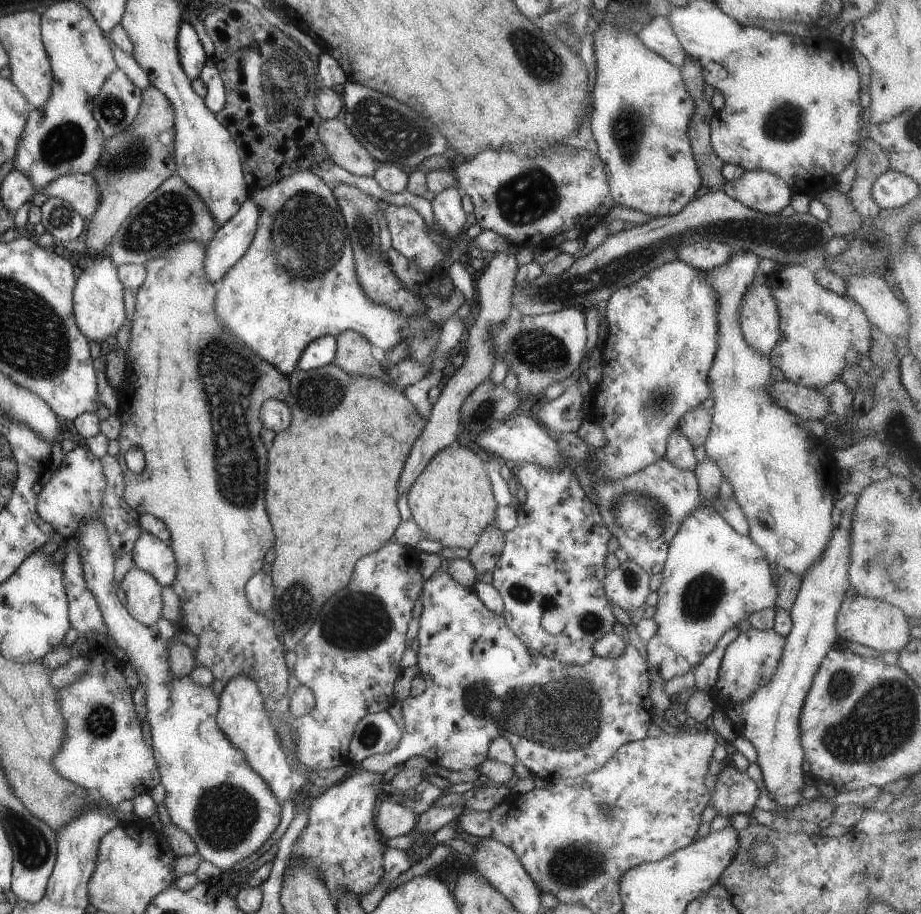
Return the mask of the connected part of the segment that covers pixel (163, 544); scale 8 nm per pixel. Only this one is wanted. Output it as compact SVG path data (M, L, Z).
M140 532L129 553L135 568L150 574L160 586L171 586L175 578L175 558L169 542Z

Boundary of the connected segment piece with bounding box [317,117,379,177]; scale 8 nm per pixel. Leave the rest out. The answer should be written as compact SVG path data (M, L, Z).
M340 117L321 120L317 136L329 158L352 175L371 177L379 165L379 161L367 152L367 147L351 136Z

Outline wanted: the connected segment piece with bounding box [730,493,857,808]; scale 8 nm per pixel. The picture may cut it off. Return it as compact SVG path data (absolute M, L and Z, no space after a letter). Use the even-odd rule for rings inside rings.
M844 494L836 499L831 510L831 520L833 523L833 534L831 540L827 542L825 550L821 552L821 558L817 562L811 564L811 568L803 574L800 580L799 592L793 601L793 606L789 609L792 620L792 627L785 637L785 644L779 658L779 664L775 668L775 672L771 674L771 678L759 686L751 696L747 696L745 700L741 700L739 704L733 704L733 708L741 714L742 723L738 727L737 732L744 736L752 744L756 750L756 763L762 772L762 781L767 790L767 796L775 802L776 805L782 807L794 807L802 800L801 790L803 790L803 771L801 770L801 762L803 762L803 748L799 742L799 714L801 714L801 706L807 690L811 686L813 674L820 665L821 659L831 648L833 642L837 640L835 632L836 614L844 599L844 595L849 587L849 578L847 578L847 564L849 564L849 530L851 530L851 514L856 506L857 497L854 494Z

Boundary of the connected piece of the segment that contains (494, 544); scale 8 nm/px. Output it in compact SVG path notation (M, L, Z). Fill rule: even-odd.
M495 522L483 528L466 558L473 565L477 575L493 570L502 554L504 544L503 532L495 526Z

